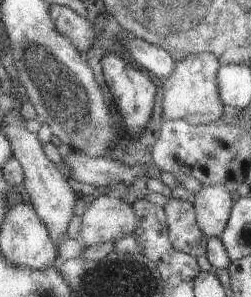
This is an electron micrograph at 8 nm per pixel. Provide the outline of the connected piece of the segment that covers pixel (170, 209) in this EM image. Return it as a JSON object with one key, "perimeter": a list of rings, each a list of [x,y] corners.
{"perimeter":[[[175,197],[166,200],[164,209],[174,248],[196,258],[205,256],[208,237],[199,229],[194,203]]]}

